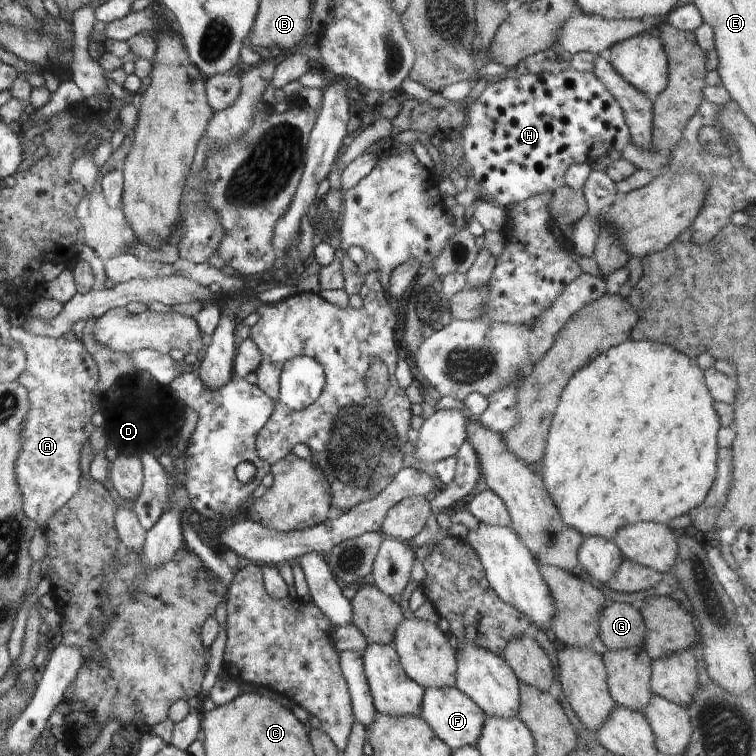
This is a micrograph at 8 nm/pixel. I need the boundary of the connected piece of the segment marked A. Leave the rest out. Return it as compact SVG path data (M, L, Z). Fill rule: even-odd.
M12 324L10 340L18 342L25 353L25 368L17 382L29 392L30 412L23 427L23 450L17 460L18 484L23 494L25 516L37 527L44 527L48 518L54 515L79 490L81 480L81 451L95 430L91 419L95 412L92 394L99 380L94 358L86 351L83 343L71 331L61 338L54 339L34 335L22 327Z

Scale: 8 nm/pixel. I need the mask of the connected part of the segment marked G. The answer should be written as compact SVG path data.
M617 601L606 602L599 613L599 638L606 649L642 647L646 628L636 608Z

